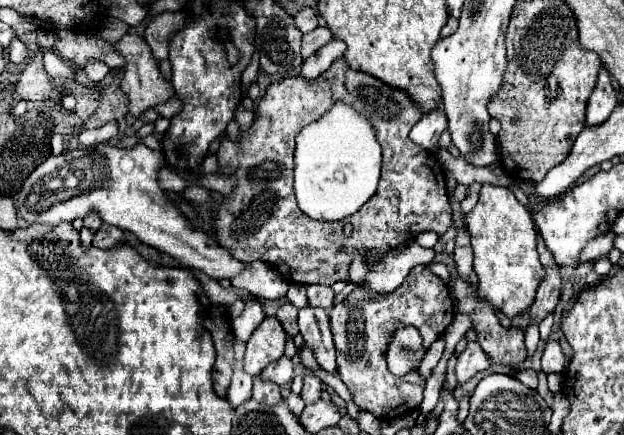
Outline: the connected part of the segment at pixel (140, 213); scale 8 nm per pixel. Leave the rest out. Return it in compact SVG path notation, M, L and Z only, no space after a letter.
M111 144L75 148L75 150L63 152L59 156L49 156L41 166L37 166L25 178L25 182L17 194L17 210L23 216L23 220L27 220L29 224L39 222L39 224L49 224L49 226L59 226L61 222L73 222L75 218L85 218L87 214L97 212L103 222L117 226L121 230L133 232L141 242L167 252L181 264L185 264L189 268L197 268L215 280L233 278L235 274L239 274L245 268L245 264L237 262L207 232L203 232L201 228L195 228L173 202L169 204L167 194L161 190L161 186L157 182L157 172L161 166L163 166L163 154L147 148L145 144L135 144L132 148L117 148Z

